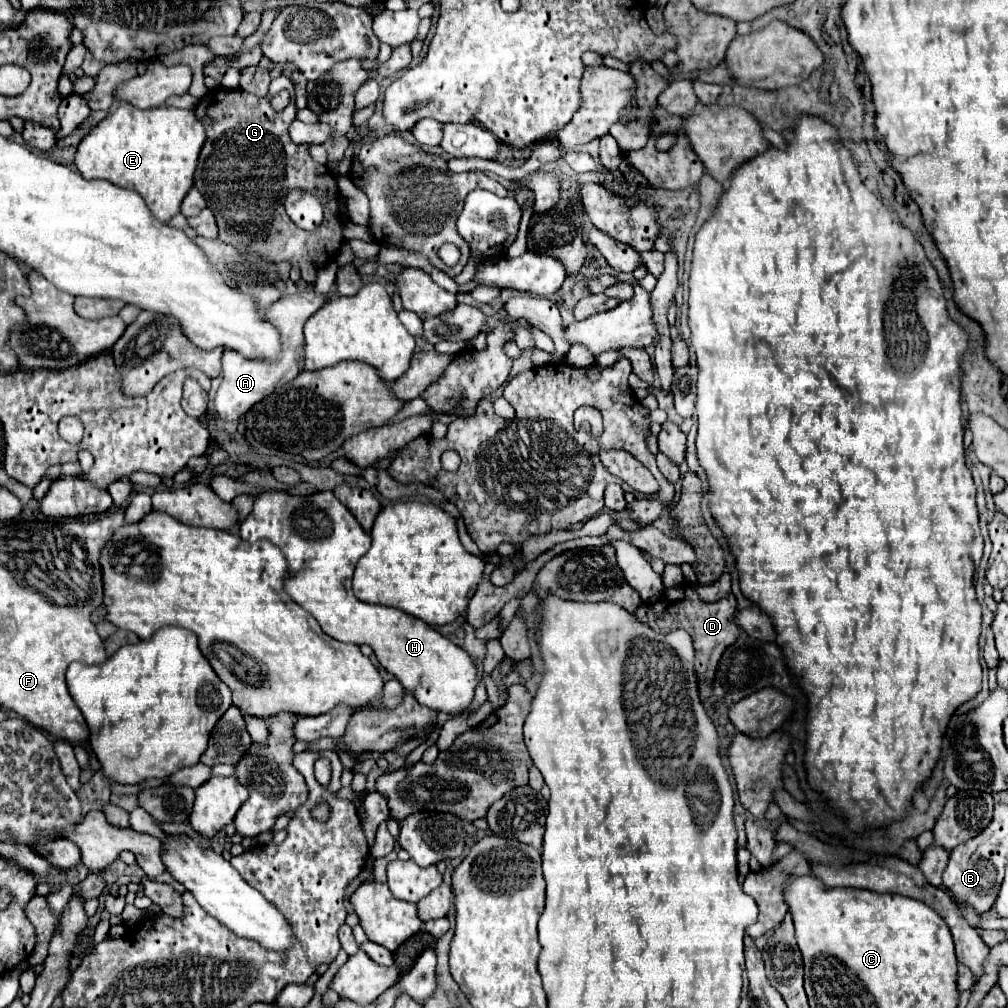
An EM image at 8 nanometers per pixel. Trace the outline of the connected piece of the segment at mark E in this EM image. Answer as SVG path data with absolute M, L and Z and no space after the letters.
M120 102L120 106L114 108L100 124L96 124L96 128L92 128L92 132L80 142L74 164L78 166L80 174L86 180L100 178L100 180L108 180L116 186L138 192L144 198L150 212L158 220L168 222L174 214L180 212L180 204L194 184L194 170L198 164L198 156L200 156L204 138L206 138L204 126L200 124L200 120L194 116L192 110L180 110L174 106L140 110L128 102Z

